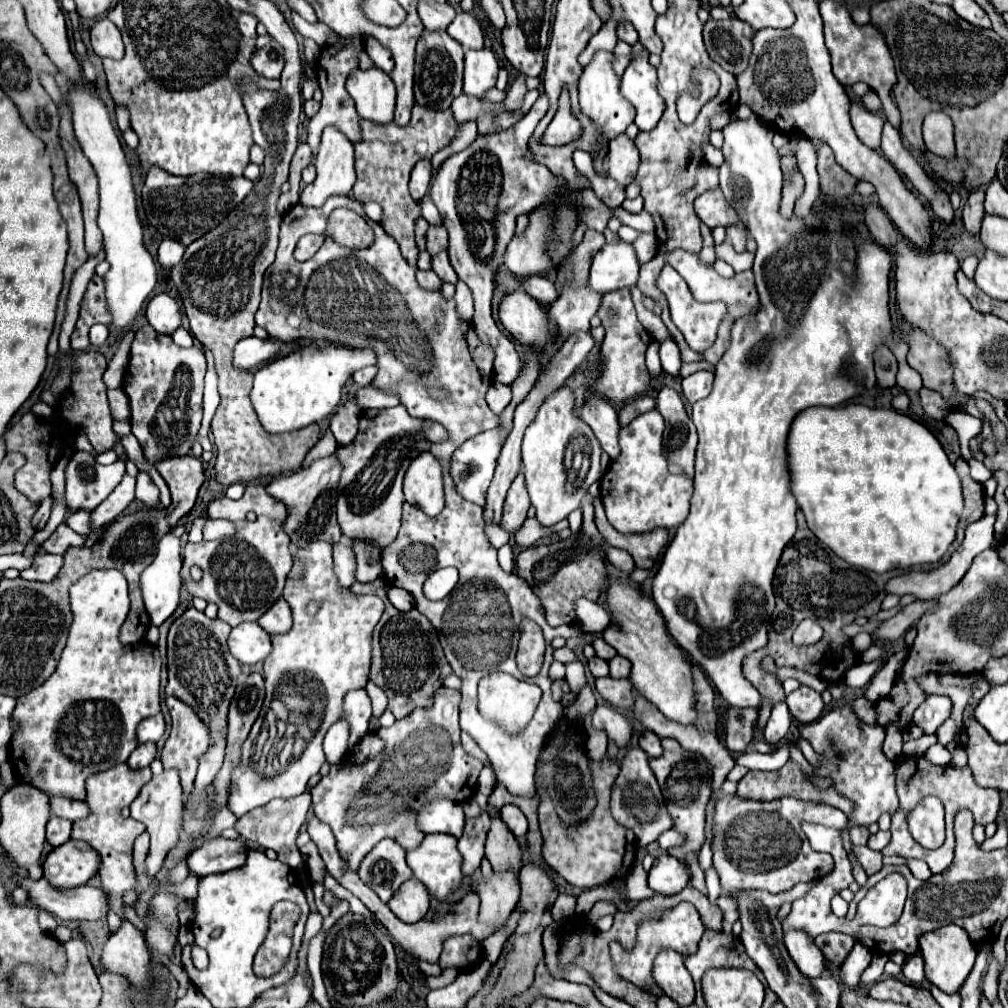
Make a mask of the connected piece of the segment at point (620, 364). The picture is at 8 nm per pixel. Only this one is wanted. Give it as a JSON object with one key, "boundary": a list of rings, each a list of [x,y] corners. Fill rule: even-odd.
{"boundary":[[[629,288],[605,294],[597,314],[599,314],[607,334],[605,334],[605,340],[601,346],[603,368],[601,368],[601,374],[599,374],[593,390],[615,402],[629,400],[629,398],[643,394],[649,388],[649,380],[651,380],[647,366],[645,366],[645,350],[647,350],[651,336],[645,332],[645,328],[641,326],[641,322],[635,316],[635,306],[633,306]]]}

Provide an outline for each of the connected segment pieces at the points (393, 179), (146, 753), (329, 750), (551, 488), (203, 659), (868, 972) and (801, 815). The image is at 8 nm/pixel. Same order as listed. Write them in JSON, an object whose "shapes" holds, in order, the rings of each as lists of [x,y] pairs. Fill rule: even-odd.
{"shapes":[[[[415,104],[411,112],[411,122],[407,126],[391,124],[373,124],[369,120],[361,122],[361,142],[353,142],[355,146],[355,172],[357,182],[353,186],[353,196],[359,202],[377,202],[383,208],[381,228],[393,236],[401,248],[403,258],[409,264],[417,264],[417,246],[413,226],[421,216],[417,202],[409,194],[409,174],[419,160],[431,160],[441,148],[451,144],[457,136],[461,124],[453,118],[453,110],[431,110],[427,106]]],[[[145,742],[145,744],[139,744],[139,746],[131,752],[127,764],[129,764],[133,770],[137,770],[137,768],[149,766],[149,764],[153,762],[153,758],[155,758],[155,744],[153,744],[153,742]]],[[[339,720],[335,722],[327,734],[325,734],[325,754],[331,764],[341,764],[347,756],[347,738],[349,738],[349,728],[345,728],[345,722]]],[[[563,386],[557,392],[553,392],[553,396],[545,398],[545,402],[541,404],[541,408],[537,412],[537,418],[533,420],[533,424],[525,432],[525,440],[523,440],[525,488],[529,494],[531,506],[535,506],[535,518],[539,520],[541,526],[553,526],[559,520],[567,518],[573,510],[577,510],[579,502],[585,496],[585,492],[589,490],[589,486],[601,478],[601,466],[597,460],[599,448],[597,448],[593,452],[591,468],[587,472],[583,486],[579,490],[575,490],[573,494],[565,492],[567,476],[565,476],[565,468],[563,468],[563,454],[569,444],[569,438],[579,436],[583,432],[583,428],[585,428],[585,424],[581,422],[581,418],[577,418],[573,414],[573,392],[569,392],[569,388]]],[[[189,608],[171,624],[169,640],[167,640],[169,682],[165,692],[193,706],[201,716],[201,720],[209,724],[213,738],[225,732],[229,700],[235,692],[237,676],[241,674],[241,664],[227,652],[225,640],[229,632],[231,628],[225,622],[217,618],[211,620],[203,612]]],[[[887,954],[874,955],[870,965],[861,975],[860,985],[867,986],[878,982],[884,973],[884,967],[888,961],[889,956]]],[[[721,796],[715,806],[711,844],[713,866],[721,876],[721,888],[725,892],[751,888],[785,892],[799,882],[817,880],[823,854],[809,848],[801,829],[804,820],[822,820],[822,825],[841,828],[847,823],[847,816],[825,802],[805,802],[789,796],[773,802],[749,802],[739,796]]]]}

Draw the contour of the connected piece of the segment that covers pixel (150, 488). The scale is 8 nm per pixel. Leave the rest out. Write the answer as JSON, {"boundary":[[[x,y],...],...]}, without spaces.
{"boundary":[[[145,472],[137,474],[137,488],[135,488],[135,498],[143,502],[147,508],[157,508],[159,506],[159,492],[157,486],[149,480]]]}

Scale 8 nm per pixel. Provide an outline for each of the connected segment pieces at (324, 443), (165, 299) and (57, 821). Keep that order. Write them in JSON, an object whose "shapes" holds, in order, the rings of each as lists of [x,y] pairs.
{"shapes":[[[[331,430],[325,432],[325,436],[317,442],[315,446],[307,453],[305,460],[303,461],[302,468],[307,468],[317,458],[321,456],[329,456],[337,450],[337,444],[333,444],[333,434]]],[[[157,294],[149,300],[145,316],[159,334],[173,334],[181,326],[181,312],[169,294]]],[[[51,818],[47,822],[47,842],[51,846],[61,846],[65,844],[69,838],[71,838],[71,826],[73,822],[71,820],[65,820],[65,818]]]]}

